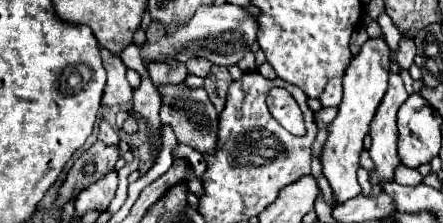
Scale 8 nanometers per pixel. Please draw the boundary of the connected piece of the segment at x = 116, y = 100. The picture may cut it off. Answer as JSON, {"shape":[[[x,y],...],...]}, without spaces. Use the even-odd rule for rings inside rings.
{"shape":[[[101,48],[103,66],[107,70],[107,88],[103,94],[103,106],[129,104],[133,98],[133,88],[125,78],[125,64],[119,56],[111,56],[105,48]]]}

